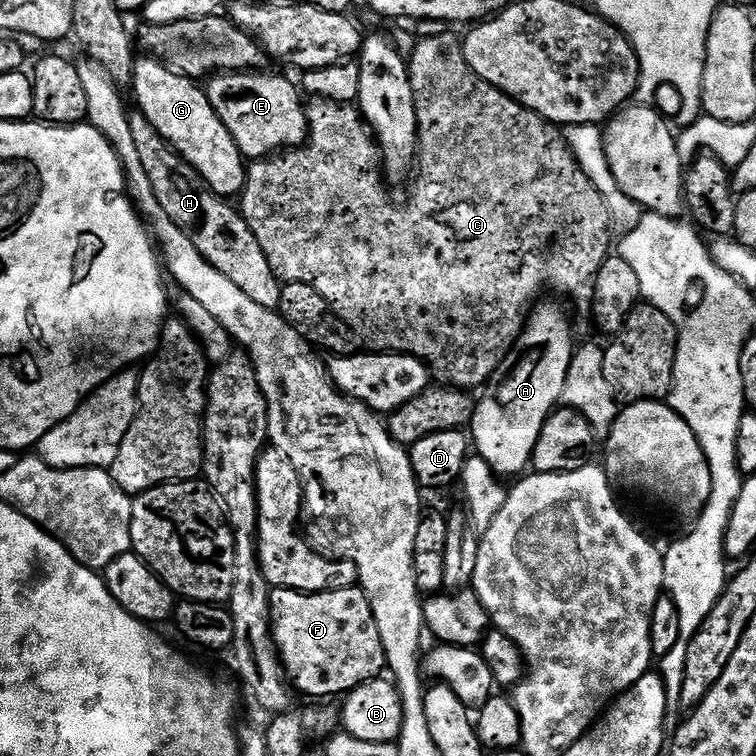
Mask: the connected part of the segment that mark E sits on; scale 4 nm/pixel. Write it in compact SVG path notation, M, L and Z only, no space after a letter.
M268 70L221 72L207 81L206 91L222 126L230 130L241 156L249 161L262 160L283 148L299 148L308 138L308 116L305 105L300 105L301 93L284 76L271 76Z

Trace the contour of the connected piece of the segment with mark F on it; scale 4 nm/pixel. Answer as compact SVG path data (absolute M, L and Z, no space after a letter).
M358 586L351 588L334 587L326 592L299 592L289 588L272 588L270 591L270 618L272 619L272 641L276 644L276 652L280 656L280 663L284 666L285 677L297 693L305 692L306 695L312 696L308 698L336 698L332 696L338 695L337 697L339 697L341 694L347 694L360 684L377 679L383 673L380 671L385 671L386 661L382 646L382 634L378 634L378 622L374 622L374 610L370 610L370 602L364 591Z

